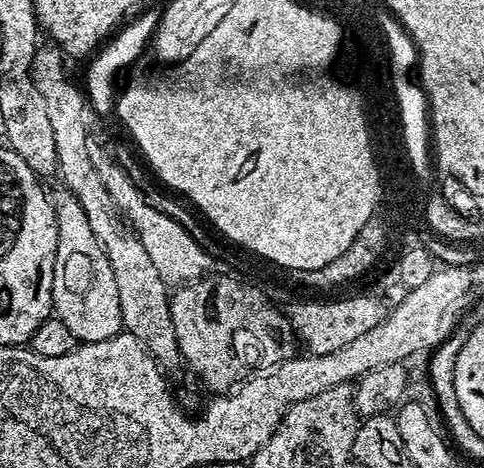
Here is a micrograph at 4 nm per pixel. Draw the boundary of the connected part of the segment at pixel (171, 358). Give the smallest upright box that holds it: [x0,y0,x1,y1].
[31,45,181,373]

